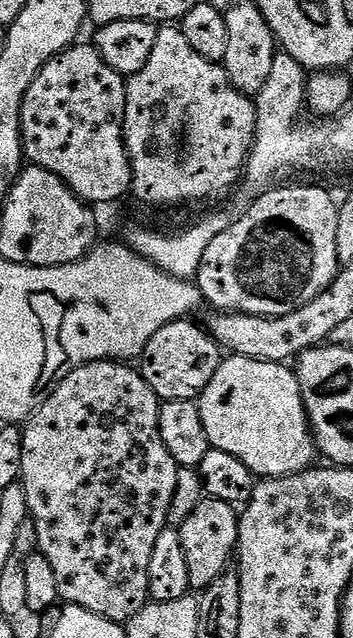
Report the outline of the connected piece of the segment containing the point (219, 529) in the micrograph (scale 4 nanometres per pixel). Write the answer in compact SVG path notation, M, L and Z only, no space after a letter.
M205 496L194 508L194 513L179 526L182 549L186 552L186 568L190 571L192 590L203 591L205 586L214 584L218 576L229 573L228 561L233 561L238 544L240 514L233 503L214 500Z

